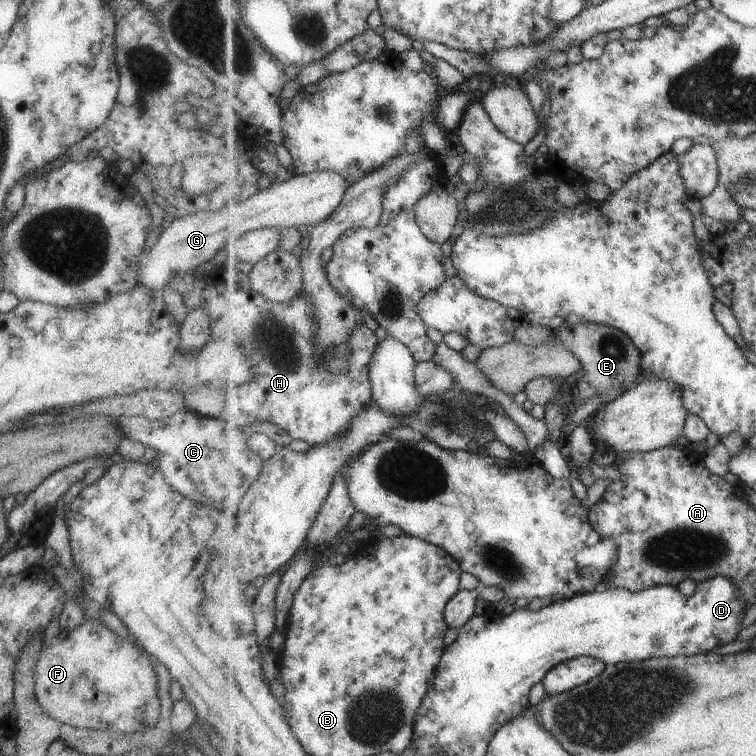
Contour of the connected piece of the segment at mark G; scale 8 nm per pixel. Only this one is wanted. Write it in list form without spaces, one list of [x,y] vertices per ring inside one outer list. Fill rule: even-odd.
[[[335,171],[293,174],[286,181],[263,184],[257,193],[235,206],[226,205],[216,211],[199,211],[173,219],[161,231],[155,244],[150,249],[143,248],[138,256],[138,284],[154,291],[161,290],[171,277],[192,271],[205,261],[219,259],[220,248],[226,246],[227,242],[235,242],[246,232],[261,227],[282,229],[306,226],[310,229],[336,211],[352,184],[351,178]]]

